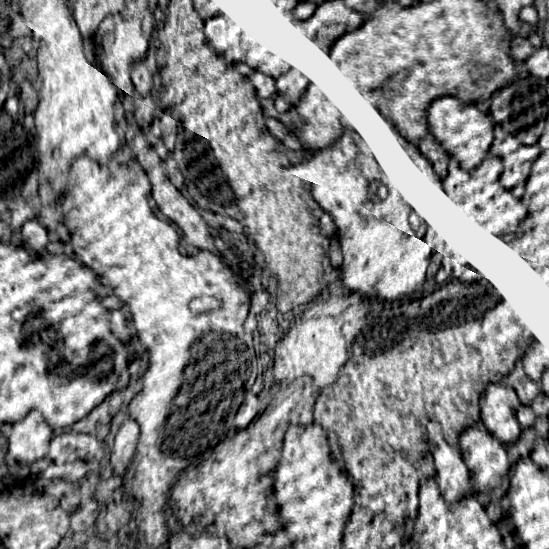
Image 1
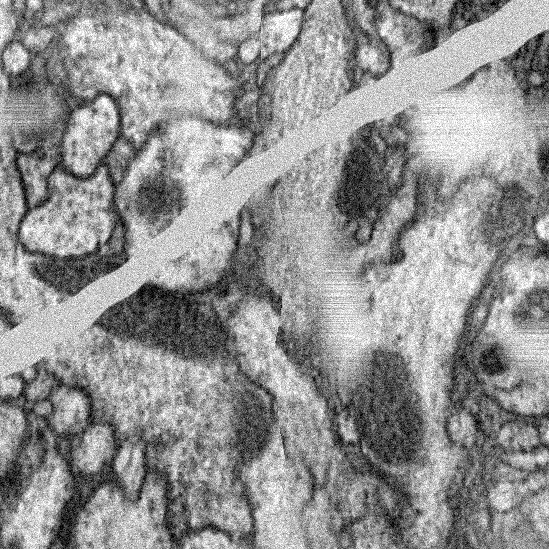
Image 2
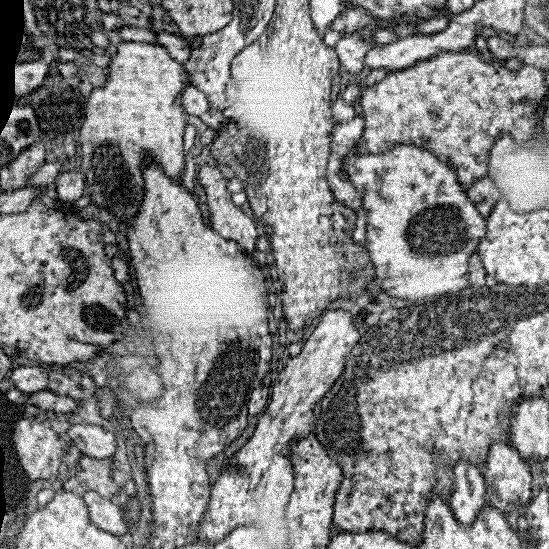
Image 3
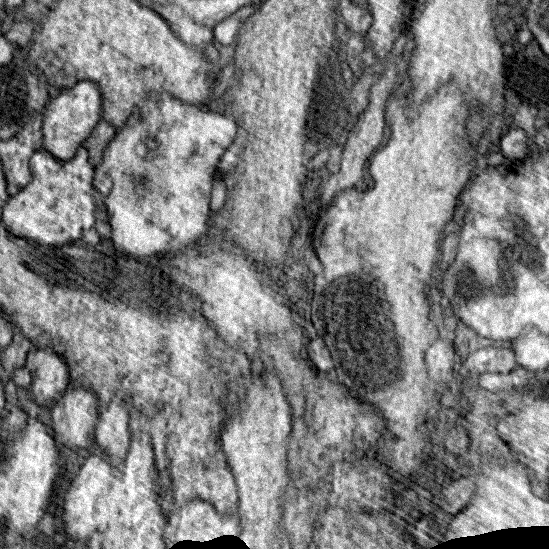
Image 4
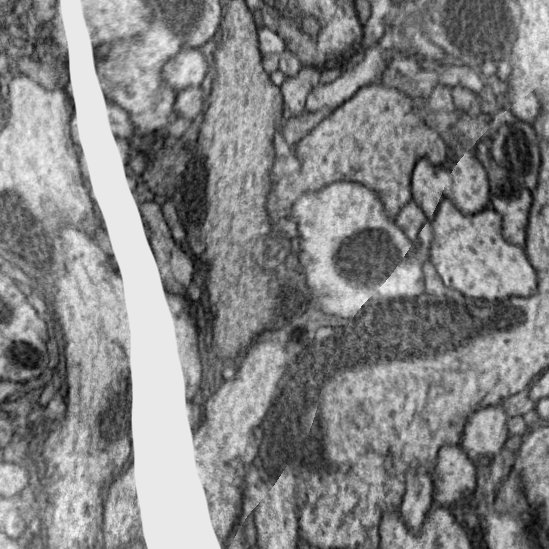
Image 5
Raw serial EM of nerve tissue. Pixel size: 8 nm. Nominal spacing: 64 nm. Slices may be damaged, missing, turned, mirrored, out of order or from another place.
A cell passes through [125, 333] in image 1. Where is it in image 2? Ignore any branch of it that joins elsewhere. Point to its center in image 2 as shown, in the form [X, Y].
[478, 312]

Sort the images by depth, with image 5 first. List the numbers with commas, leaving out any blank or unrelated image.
5, 3, 2, 4, 1

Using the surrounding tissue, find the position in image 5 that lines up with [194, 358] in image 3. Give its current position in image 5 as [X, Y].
[92, 385]

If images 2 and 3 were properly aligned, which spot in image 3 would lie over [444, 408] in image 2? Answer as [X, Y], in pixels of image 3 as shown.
[165, 375]

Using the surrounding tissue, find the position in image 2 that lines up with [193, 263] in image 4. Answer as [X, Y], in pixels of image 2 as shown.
[219, 300]

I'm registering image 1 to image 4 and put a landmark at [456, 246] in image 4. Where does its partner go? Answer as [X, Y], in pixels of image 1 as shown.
[107, 319]

